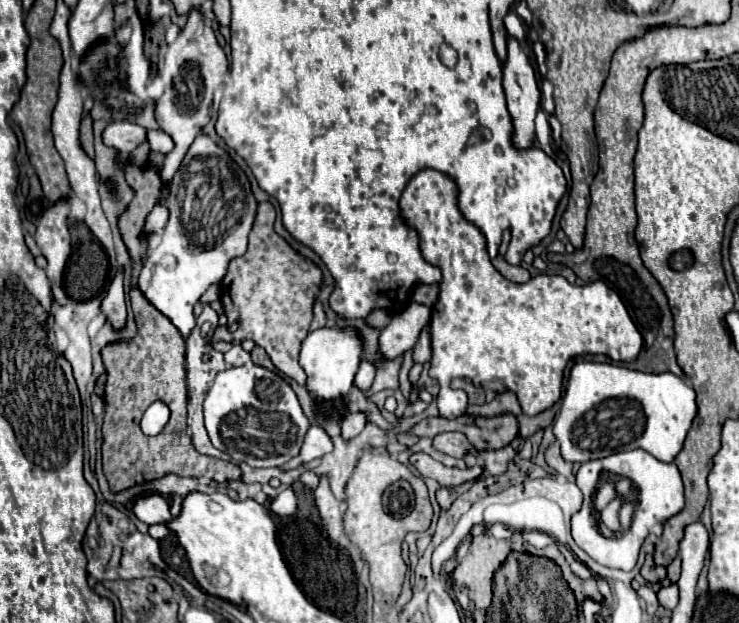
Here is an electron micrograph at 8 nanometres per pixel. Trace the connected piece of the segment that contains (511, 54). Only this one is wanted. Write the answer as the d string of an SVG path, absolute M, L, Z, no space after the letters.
M509 37L507 41L507 61L503 65L503 89L507 95L507 109L511 113L513 119L513 147L515 149L531 149L533 141L535 141L535 115L539 111L539 85L535 79L535 71L527 59L527 55L523 53L521 45L517 39Z

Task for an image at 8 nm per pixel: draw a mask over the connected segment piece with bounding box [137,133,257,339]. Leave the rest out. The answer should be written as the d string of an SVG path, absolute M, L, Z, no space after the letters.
M207 133L191 143L177 175L183 175L183 181L173 185L167 199L169 221L161 241L149 249L137 285L187 339L195 327L193 305L209 285L221 283L229 261L245 253L257 201L243 169Z

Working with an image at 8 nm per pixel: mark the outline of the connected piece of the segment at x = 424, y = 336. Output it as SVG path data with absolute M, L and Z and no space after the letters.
M425 327L419 335L417 345L413 347L413 361L415 363L427 363L431 359L431 343L429 343L429 329Z

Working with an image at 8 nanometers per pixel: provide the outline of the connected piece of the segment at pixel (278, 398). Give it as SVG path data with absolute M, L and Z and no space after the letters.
M243 365L243 367L231 367L221 371L215 377L205 397L203 415L205 415L205 429L209 433L213 447L227 453L233 461L243 461L251 467L279 467L287 463L291 457L299 455L303 437L311 425L289 383L261 365L249 365L249 367Z

